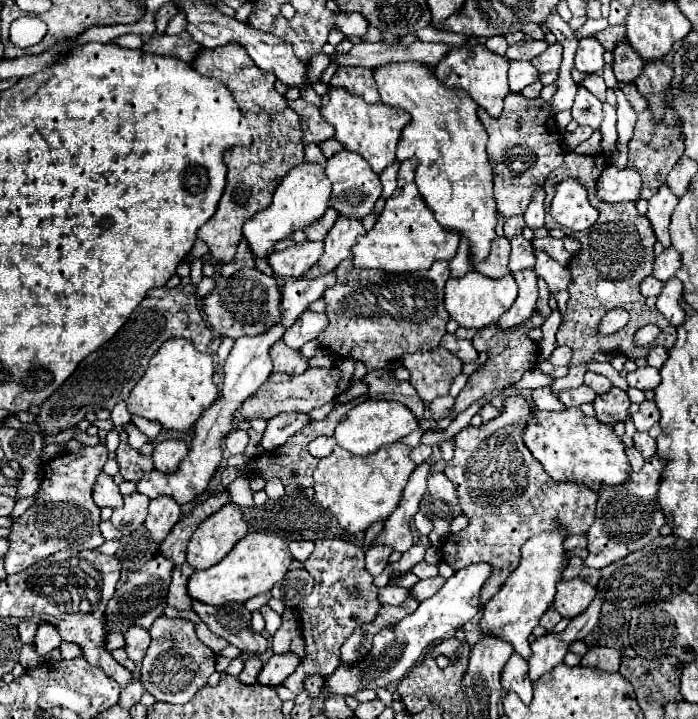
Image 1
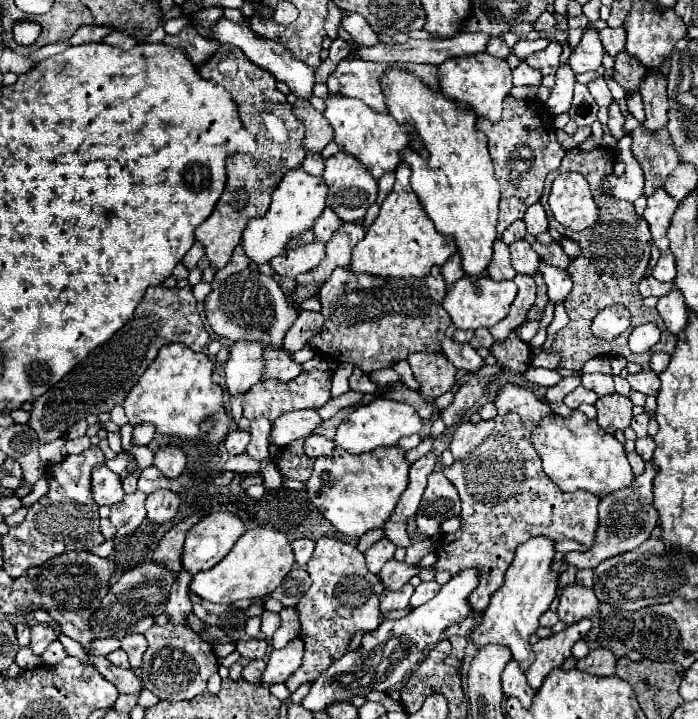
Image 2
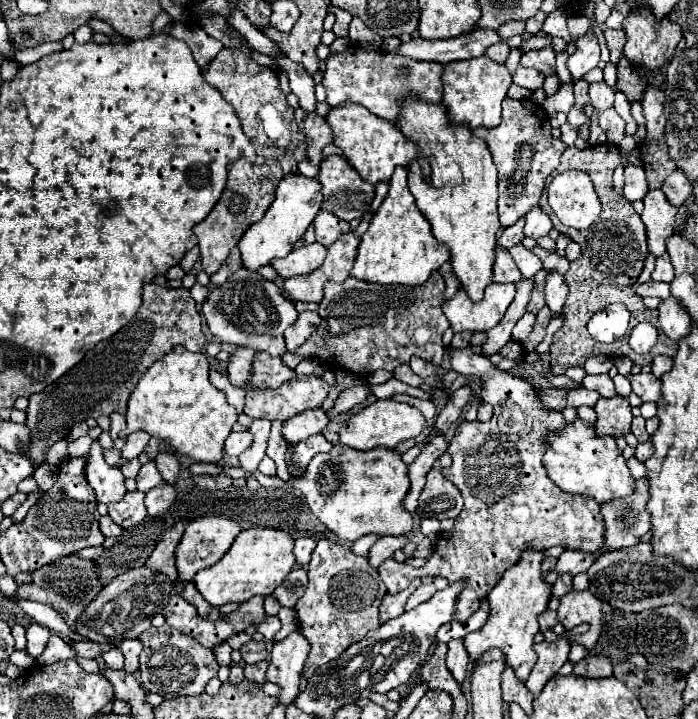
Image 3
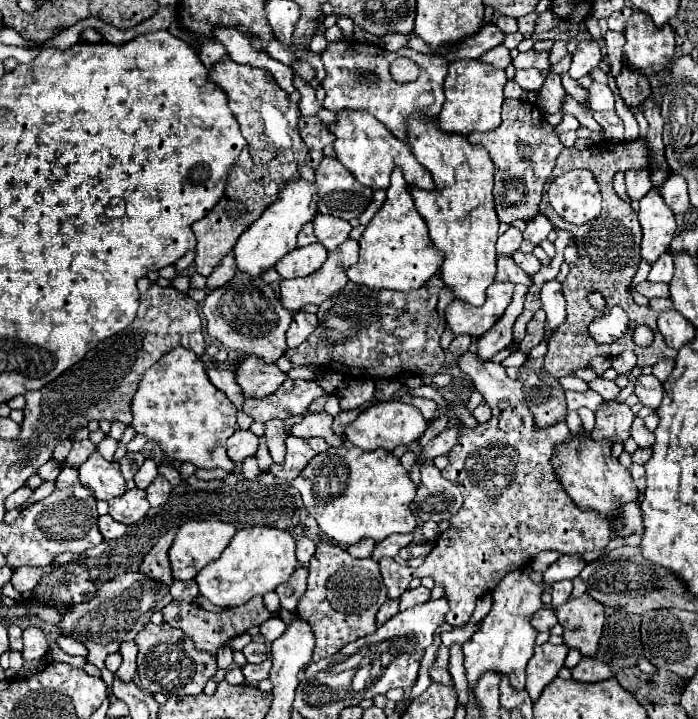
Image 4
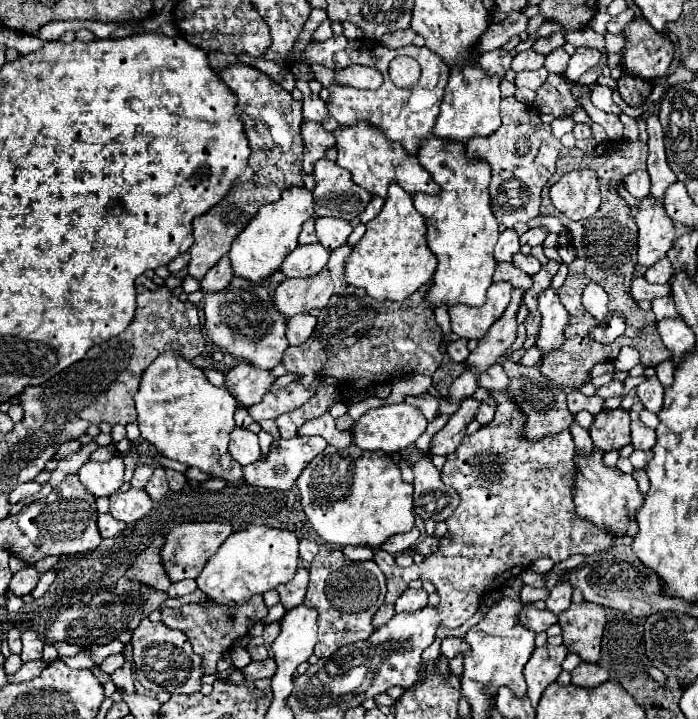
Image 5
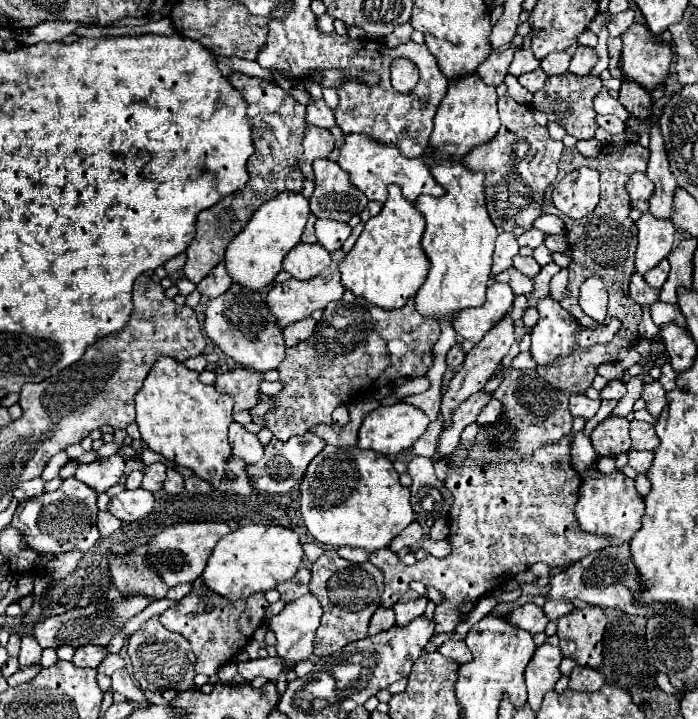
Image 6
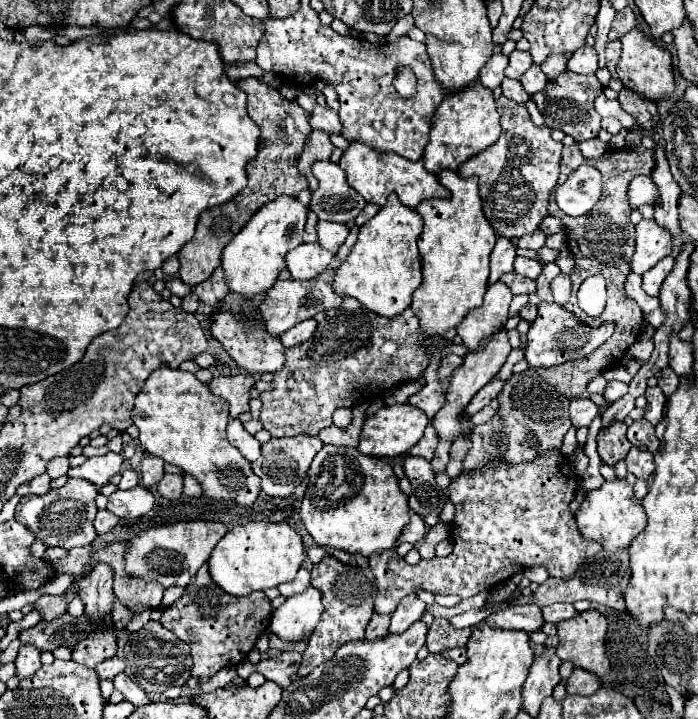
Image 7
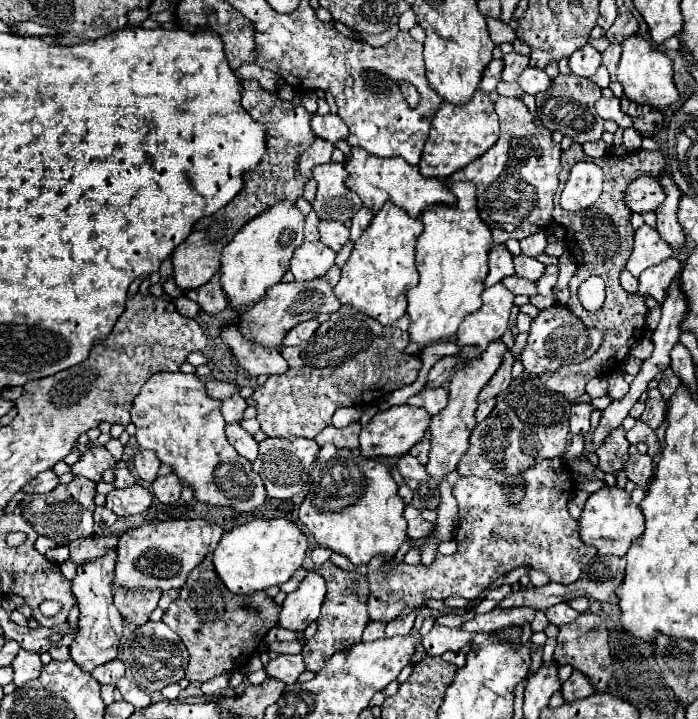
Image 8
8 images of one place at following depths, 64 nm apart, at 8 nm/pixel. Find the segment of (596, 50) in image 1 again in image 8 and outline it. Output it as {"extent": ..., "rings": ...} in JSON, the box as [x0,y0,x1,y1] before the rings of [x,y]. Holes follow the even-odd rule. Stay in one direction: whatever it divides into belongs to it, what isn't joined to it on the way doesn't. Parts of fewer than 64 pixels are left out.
{"extent":[570,44,602,76],"rings":[[[590,44],[580,48],[574,56],[570,56],[570,70],[578,76],[594,76],[600,64],[602,64],[600,52]]]}

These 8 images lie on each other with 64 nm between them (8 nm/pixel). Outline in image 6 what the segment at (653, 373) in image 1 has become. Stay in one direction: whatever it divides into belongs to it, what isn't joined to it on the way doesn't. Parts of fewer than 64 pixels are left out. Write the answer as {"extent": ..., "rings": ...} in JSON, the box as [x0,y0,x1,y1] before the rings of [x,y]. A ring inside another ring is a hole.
{"extent":[642,380,666,418],"rings":[[[654,380],[654,382],[650,382],[650,384],[644,384],[644,388],[642,388],[642,398],[644,398],[644,402],[646,402],[646,410],[648,410],[654,418],[658,418],[660,412],[662,412],[662,408],[666,406],[666,390],[662,388],[662,384],[660,384],[658,380]]]}

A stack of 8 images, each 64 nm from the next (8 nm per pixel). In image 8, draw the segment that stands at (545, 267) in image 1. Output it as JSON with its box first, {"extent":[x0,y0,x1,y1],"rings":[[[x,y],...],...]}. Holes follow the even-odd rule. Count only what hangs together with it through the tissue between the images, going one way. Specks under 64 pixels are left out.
{"extent":[520,304,604,374],"rings":[[[554,304],[546,310],[540,310],[540,314],[532,320],[532,326],[528,332],[528,344],[524,346],[520,360],[526,368],[526,372],[532,372],[532,374],[556,370],[562,364],[584,362],[588,356],[592,356],[600,348],[602,336],[604,336],[602,330],[584,326],[582,320],[576,318],[566,306]]]}

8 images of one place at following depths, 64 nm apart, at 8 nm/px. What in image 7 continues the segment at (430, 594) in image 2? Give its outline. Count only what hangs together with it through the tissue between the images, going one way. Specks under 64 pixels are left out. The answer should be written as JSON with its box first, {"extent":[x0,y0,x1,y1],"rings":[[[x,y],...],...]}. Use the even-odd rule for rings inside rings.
{"extent":[390,594,426,632],"rings":[[[414,594],[404,596],[404,600],[400,600],[396,612],[392,614],[390,632],[404,632],[406,628],[410,628],[412,622],[422,618],[424,610],[426,610],[426,604],[418,596],[414,596]]]}

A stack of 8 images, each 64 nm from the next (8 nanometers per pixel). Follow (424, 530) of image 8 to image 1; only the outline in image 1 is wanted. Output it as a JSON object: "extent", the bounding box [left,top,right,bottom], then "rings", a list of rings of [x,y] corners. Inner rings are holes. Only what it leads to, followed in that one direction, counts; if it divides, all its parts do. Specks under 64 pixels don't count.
{"extent":[366,546,392,576],"rings":[[[372,546],[368,552],[366,552],[366,570],[372,574],[372,576],[378,576],[382,574],[382,570],[386,568],[388,564],[388,556],[392,554],[392,548],[388,546]]]}

